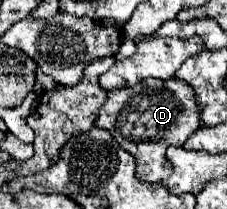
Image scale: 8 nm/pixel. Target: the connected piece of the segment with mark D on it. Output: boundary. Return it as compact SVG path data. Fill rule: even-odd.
M147 78L129 88L109 90L107 102L99 108L93 126L109 130L119 146L135 158L137 174L143 182L161 182L161 178L171 174L169 162L165 160L167 146L181 146L193 132L199 130L201 122L197 100L187 82L177 78L165 82Z

